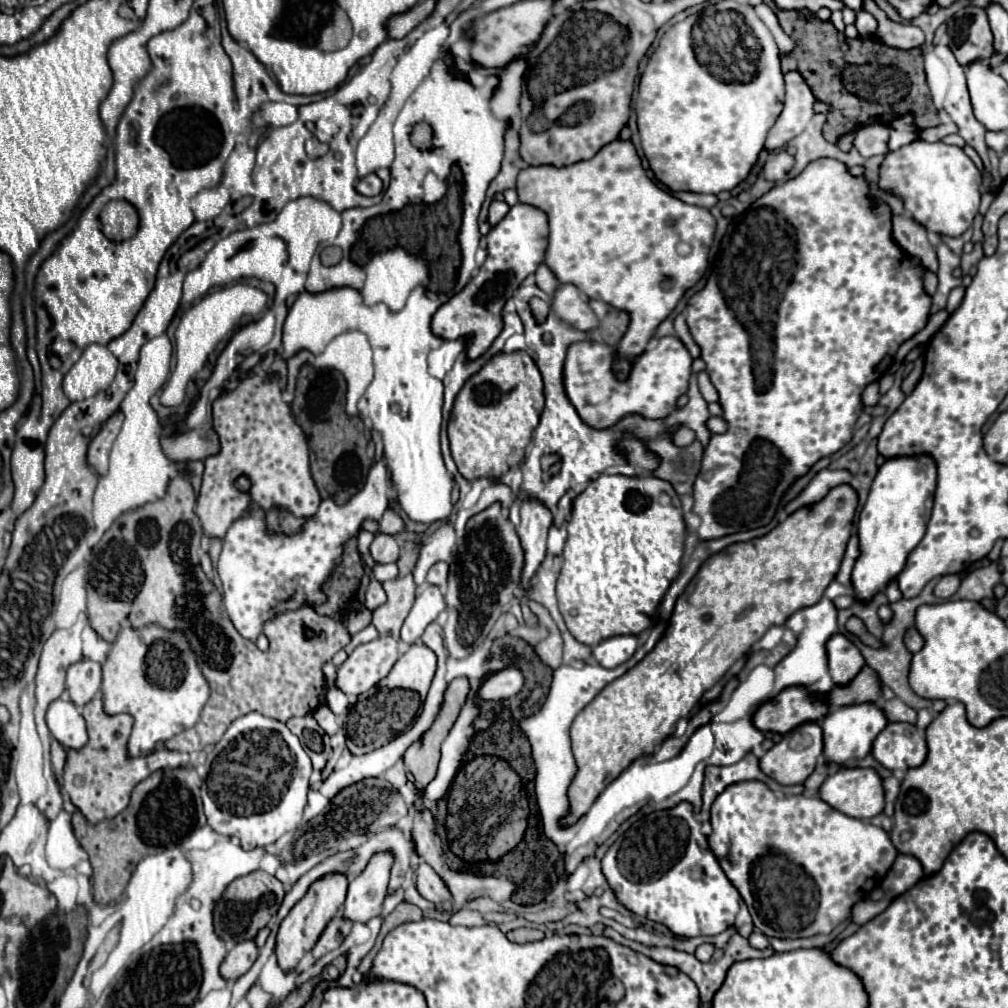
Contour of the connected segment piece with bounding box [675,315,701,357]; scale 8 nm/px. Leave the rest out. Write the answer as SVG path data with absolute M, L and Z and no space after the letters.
M677 315L675 317L675 331L677 331L677 337L685 343L685 347L689 349L689 353L693 355L693 357L699 357L699 347L697 347L697 343L693 341L693 337L691 337L691 333L689 333L689 327L687 327L687 323L685 323L685 317L683 315Z

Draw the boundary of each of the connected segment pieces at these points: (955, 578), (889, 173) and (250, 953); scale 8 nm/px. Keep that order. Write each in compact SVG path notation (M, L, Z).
M945 575L945 577L941 577L941 581L935 587L935 595L939 599L949 599L959 589L959 583L961 583L959 575Z
M917 139L899 151L887 153L881 165L879 187L903 197L905 211L913 215L915 221L925 225L925 229L949 237L959 237L971 227L979 211L981 193L975 181L979 175L979 169L961 147L945 145L941 141L927 143Z
M249 939L249 941L243 941L243 943L237 943L229 955L225 957L225 961L221 963L221 975L227 979L227 981L235 981L239 979L239 975L247 973L251 969L251 965L255 963L257 959L257 945L255 945L255 939Z

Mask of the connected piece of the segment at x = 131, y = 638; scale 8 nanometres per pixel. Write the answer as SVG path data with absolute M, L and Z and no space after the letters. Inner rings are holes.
M161 627L119 631L103 663L103 709L107 715L127 713L133 717L133 731L127 743L127 755L139 757L155 751L161 743L199 721L201 709L209 699L209 687L197 667L181 631L163 631Z

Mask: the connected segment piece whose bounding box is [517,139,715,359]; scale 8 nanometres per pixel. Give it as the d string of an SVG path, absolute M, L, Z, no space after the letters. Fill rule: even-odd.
M615 139L593 159L573 163L571 167L527 167L519 173L517 193L521 203L535 205L549 215L545 265L555 273L555 277L561 283L573 283L589 299L601 297L601 301L629 313L629 331L617 347L623 359L641 355L647 349L659 323L669 317L685 291L707 271L709 249L715 235L715 217L709 209L687 205L659 189L641 167L641 159L631 141ZM679 247L687 247L687 251L681 253Z

